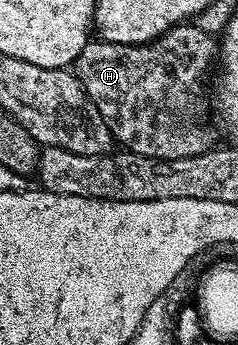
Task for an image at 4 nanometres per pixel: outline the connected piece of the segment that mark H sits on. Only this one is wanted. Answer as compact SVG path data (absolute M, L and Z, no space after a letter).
M185 21L151 43L122 45L89 41L76 59L74 74L98 113L102 113L102 121L106 121L113 140L123 150L151 159L181 159L201 155L217 146L216 131L208 120L208 74L217 63L217 36L203 32L195 22Z

